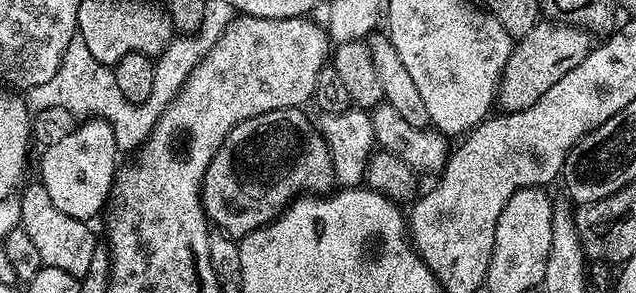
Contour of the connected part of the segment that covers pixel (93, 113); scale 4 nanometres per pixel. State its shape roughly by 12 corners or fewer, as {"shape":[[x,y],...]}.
{"shape":[[80,35],[47,83],[28,90],[33,113],[67,107],[111,127],[136,150],[163,115],[132,105],[110,66]]}

